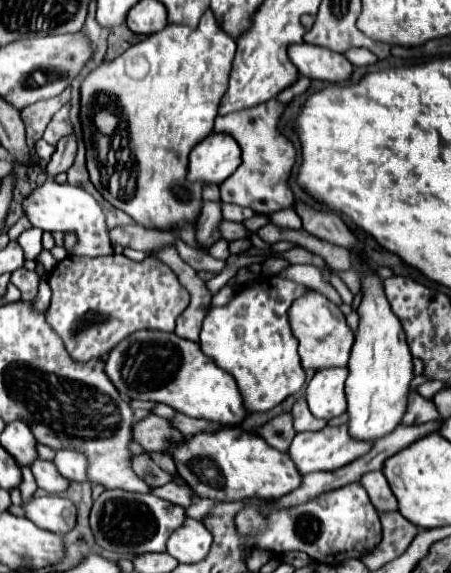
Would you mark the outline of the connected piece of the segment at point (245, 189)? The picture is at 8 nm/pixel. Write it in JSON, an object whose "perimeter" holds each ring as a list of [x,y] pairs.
{"perimeter":[[[268,100],[264,102],[264,106],[256,106],[252,110],[216,116],[214,132],[230,134],[240,144],[242,151],[242,163],[238,170],[228,180],[224,180],[224,184],[220,184],[222,202],[252,208],[256,214],[272,214],[292,206],[294,196],[286,182],[296,160],[296,150],[276,128],[282,110],[282,102]]]}

